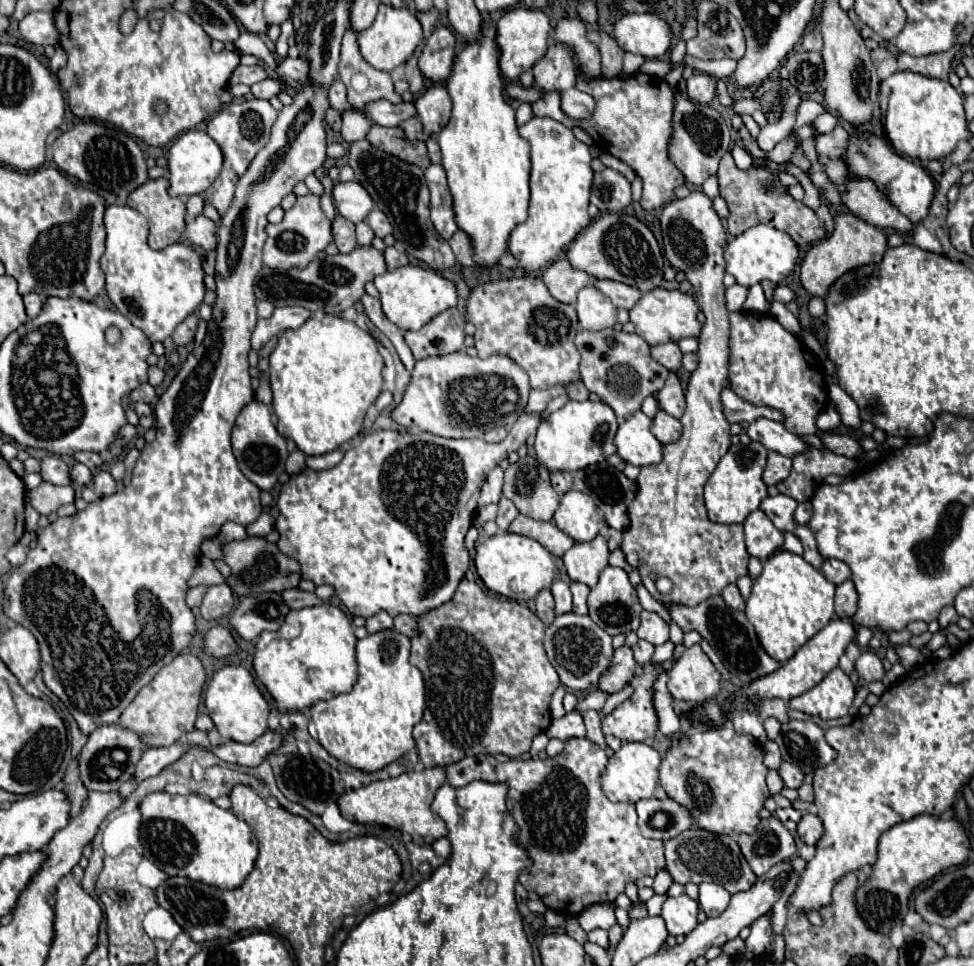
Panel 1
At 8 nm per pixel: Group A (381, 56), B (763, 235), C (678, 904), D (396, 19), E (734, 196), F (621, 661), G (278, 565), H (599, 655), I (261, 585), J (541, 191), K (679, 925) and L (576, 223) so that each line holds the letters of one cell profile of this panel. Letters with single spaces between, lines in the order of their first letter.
A D
B
C K
E
F
G I
H
J L

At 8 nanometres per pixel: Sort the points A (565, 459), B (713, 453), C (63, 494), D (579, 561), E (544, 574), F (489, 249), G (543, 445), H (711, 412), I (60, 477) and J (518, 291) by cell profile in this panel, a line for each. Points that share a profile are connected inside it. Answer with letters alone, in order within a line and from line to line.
A G
B H
C
D
E
F
I
J

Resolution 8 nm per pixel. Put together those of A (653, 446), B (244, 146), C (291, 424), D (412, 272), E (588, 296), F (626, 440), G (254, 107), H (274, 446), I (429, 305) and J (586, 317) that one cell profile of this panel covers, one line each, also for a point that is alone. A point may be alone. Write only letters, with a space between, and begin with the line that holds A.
A F
B G
C
D I
E J
H

